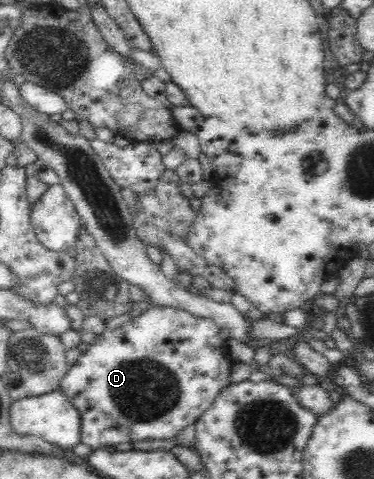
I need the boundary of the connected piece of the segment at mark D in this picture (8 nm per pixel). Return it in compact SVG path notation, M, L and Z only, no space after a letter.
M149 306L143 310L140 316L130 318L128 322L119 328L104 329L95 336L94 342L87 345L87 349L81 351L80 356L72 366L68 367L64 378L58 383L57 390L74 405L80 415L80 444L86 444L90 448L106 448L116 446L121 442L140 442L140 440L168 440L175 437L186 426L194 424L198 417L211 405L211 402L218 396L222 389L231 383L230 367L233 363L229 355L227 339L223 339L219 333L220 328L208 318L193 316L187 310L171 306Z

